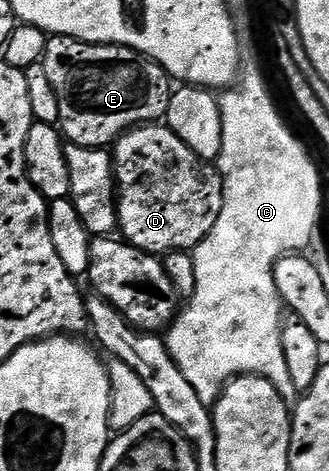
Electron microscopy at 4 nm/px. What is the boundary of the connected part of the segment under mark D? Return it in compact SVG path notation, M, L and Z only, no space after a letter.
M153 122L143 126L137 126L124 133L114 145L114 188L118 193L116 196L116 218L119 231L123 239L133 244L138 250L150 252L153 256L160 258L169 252L188 252L194 249L206 239L210 230L214 230L214 222L218 222L218 214L222 214L222 202L224 201L224 183L219 171L211 163L199 160L186 144L163 123Z

